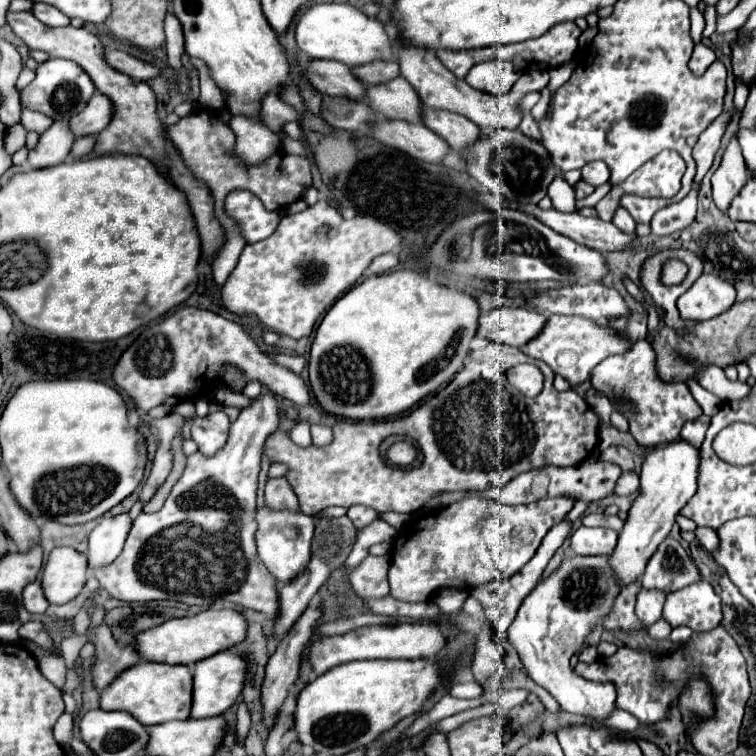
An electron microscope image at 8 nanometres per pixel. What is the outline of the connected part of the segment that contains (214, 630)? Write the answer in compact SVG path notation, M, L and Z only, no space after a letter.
M223 608L223 610L205 610L191 618L173 618L163 622L157 628L141 632L135 640L135 650L143 660L167 662L167 664L195 664L201 658L209 658L221 650L227 650L235 644L241 644L247 636L247 620L241 610Z

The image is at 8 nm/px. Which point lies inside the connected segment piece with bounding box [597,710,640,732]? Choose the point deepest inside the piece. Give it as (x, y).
(620, 720)

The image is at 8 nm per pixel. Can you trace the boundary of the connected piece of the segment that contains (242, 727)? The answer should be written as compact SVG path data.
M239 702L239 710L237 710L237 742L239 746L243 746L243 738L247 736L249 732L249 726L251 726L251 712L247 710L245 702Z

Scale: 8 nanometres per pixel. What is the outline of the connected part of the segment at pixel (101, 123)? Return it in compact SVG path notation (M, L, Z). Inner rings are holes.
M97 92L89 100L85 110L69 120L69 126L77 136L85 136L85 134L99 134L103 128L107 128L111 120L113 120L113 102L105 94Z

